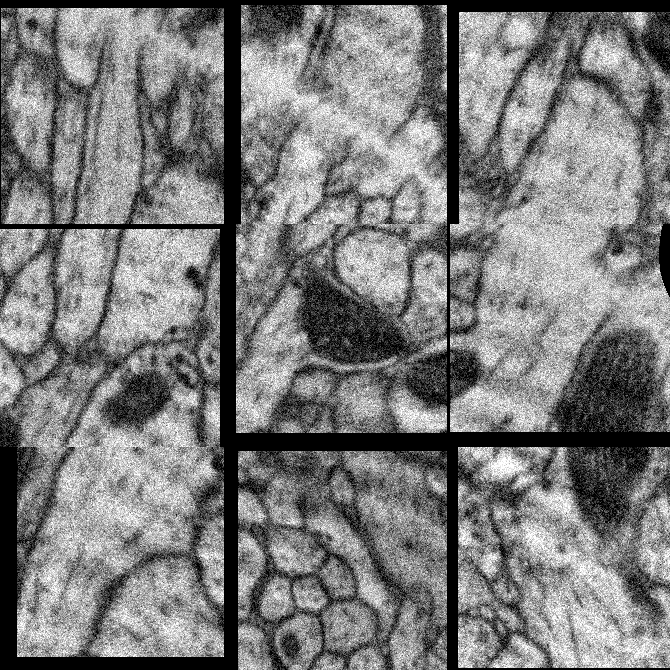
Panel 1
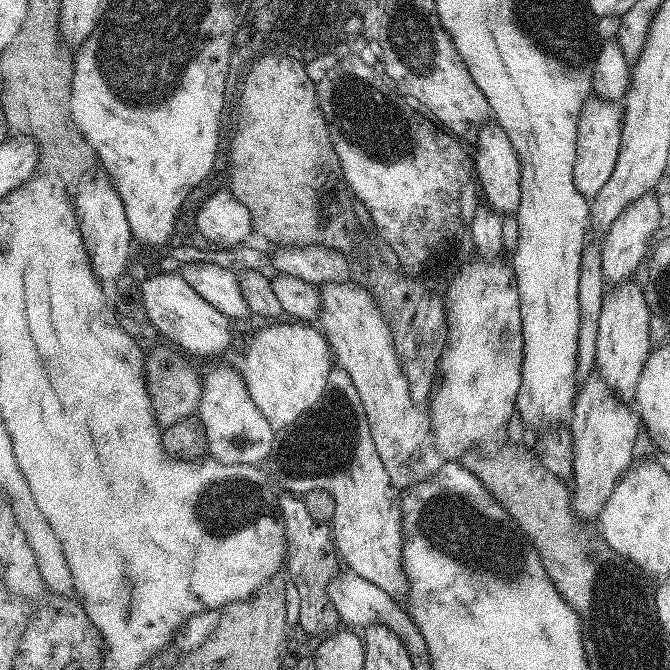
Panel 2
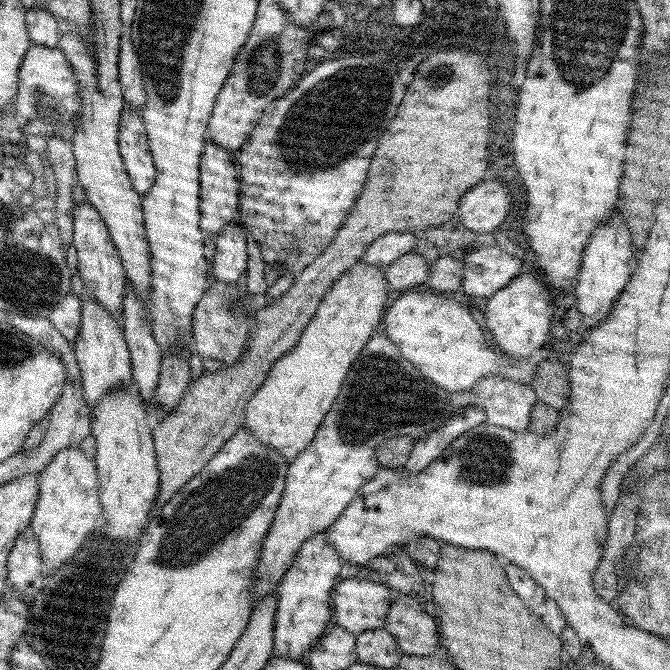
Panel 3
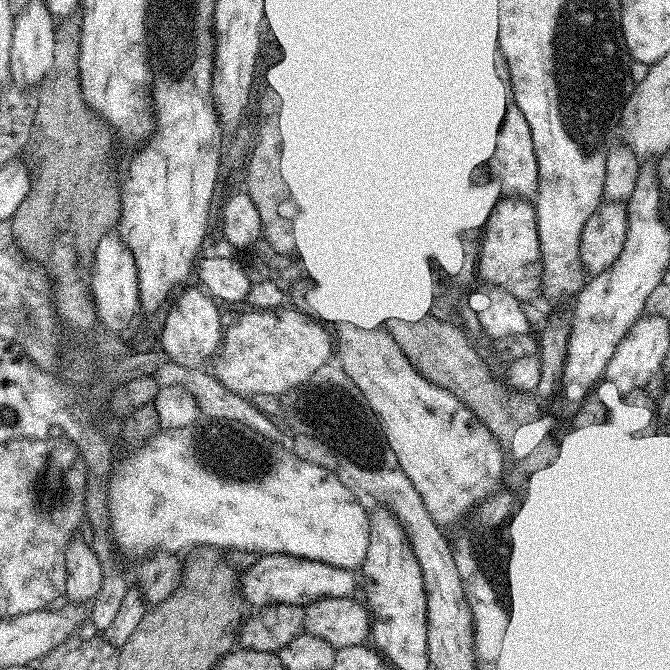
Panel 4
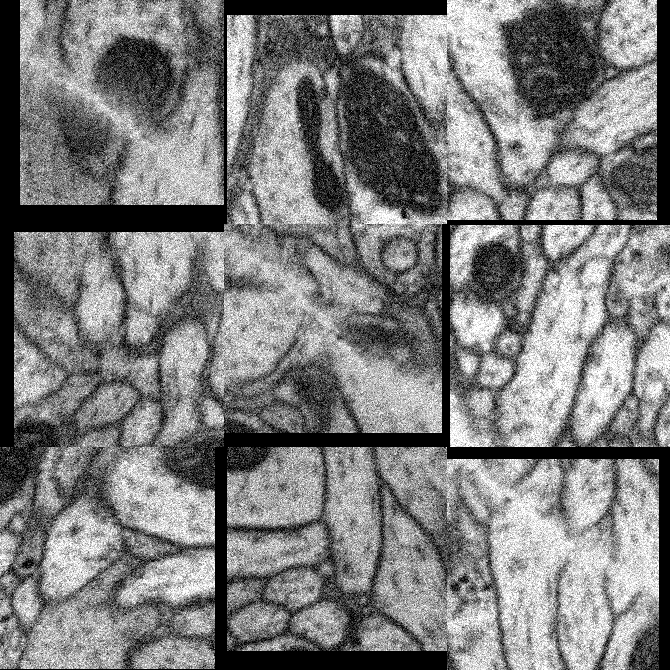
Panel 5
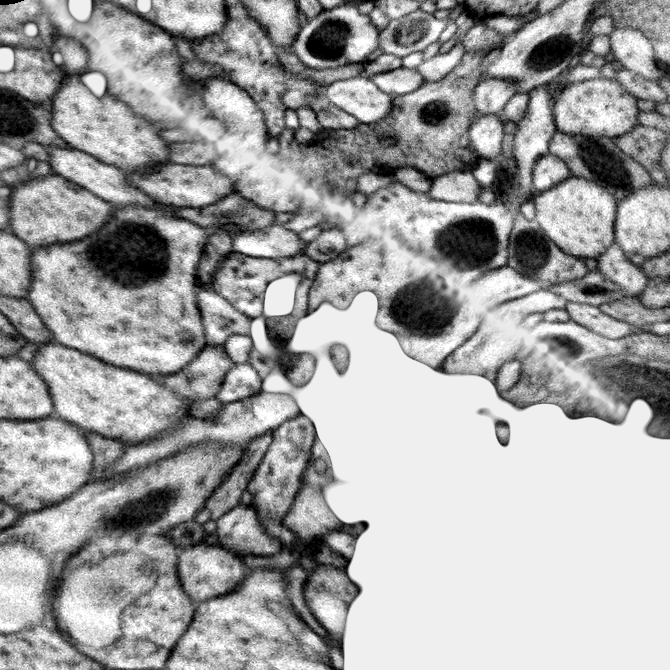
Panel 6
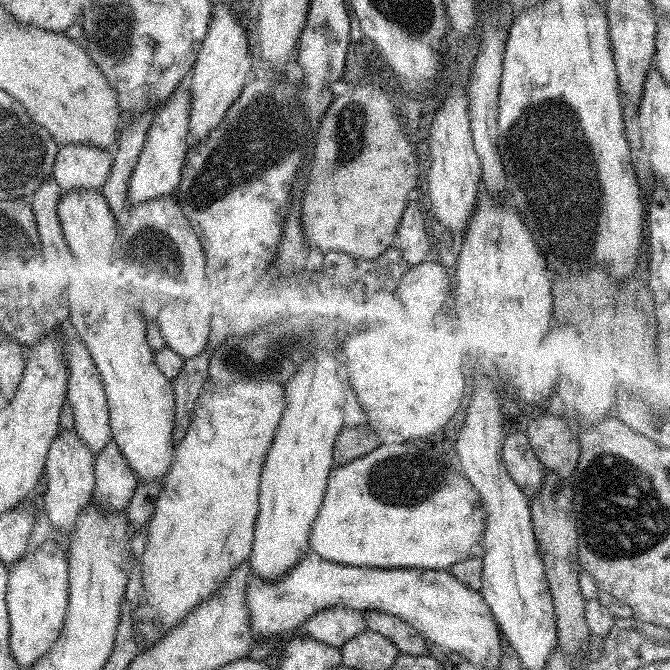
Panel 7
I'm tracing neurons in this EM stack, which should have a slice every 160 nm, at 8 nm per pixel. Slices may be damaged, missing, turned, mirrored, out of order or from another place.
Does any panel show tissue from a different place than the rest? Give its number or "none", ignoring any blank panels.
6

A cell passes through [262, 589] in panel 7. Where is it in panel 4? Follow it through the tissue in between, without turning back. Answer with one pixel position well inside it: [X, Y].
[289, 580]

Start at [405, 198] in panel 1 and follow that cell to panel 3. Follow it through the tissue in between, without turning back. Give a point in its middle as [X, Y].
[445, 275]

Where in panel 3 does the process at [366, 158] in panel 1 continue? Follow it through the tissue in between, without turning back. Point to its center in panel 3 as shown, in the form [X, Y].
[381, 252]

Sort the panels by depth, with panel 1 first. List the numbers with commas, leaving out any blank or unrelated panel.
1, 2, 3, 4, 5, 7

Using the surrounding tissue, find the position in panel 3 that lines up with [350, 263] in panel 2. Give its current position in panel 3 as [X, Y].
[366, 239]

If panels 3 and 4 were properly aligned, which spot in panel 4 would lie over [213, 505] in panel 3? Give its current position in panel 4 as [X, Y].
[507, 545]

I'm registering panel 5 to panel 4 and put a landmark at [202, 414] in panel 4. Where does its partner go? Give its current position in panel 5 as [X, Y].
[185, 415]

